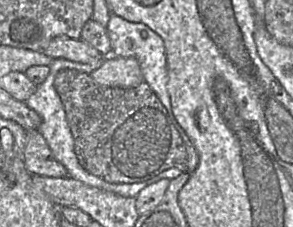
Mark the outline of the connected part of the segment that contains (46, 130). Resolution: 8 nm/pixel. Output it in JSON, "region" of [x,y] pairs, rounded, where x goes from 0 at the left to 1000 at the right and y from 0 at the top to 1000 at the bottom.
{"region":[[[218,256],[184,260],[184,269],[171,286],[171,300],[174,300],[171,322],[154,348],[154,357],[143,370],[126,374],[126,392],[119,410],[109,414],[102,432],[92,436],[92,445],[85,449],[102,476],[119,485],[137,507],[143,537],[130,573],[147,595],[150,612],[167,639],[167,652],[174,656],[184,696],[195,709],[201,709],[208,722],[215,722],[218,736],[229,744],[235,780],[270,793],[300,819],[331,824],[358,841],[386,846],[416,868],[461,877],[471,850],[498,819],[519,806],[529,806],[546,789],[587,793],[604,775],[611,775],[628,753],[604,740],[580,740],[532,771],[515,789],[505,789],[491,802],[474,802],[474,806],[372,806],[355,789],[304,762],[297,749],[290,749],[276,731],[276,722],[263,700],[263,687],[256,678],[253,608],[249,608],[235,542],[229,533],[222,480],[184,379],[188,344],[208,308],[256,304],[297,326],[311,326],[321,308],[334,304],[352,282],[355,264],[358,260],[345,260],[341,269],[324,269],[311,278],[273,278],[273,273],[229,264]]]}

